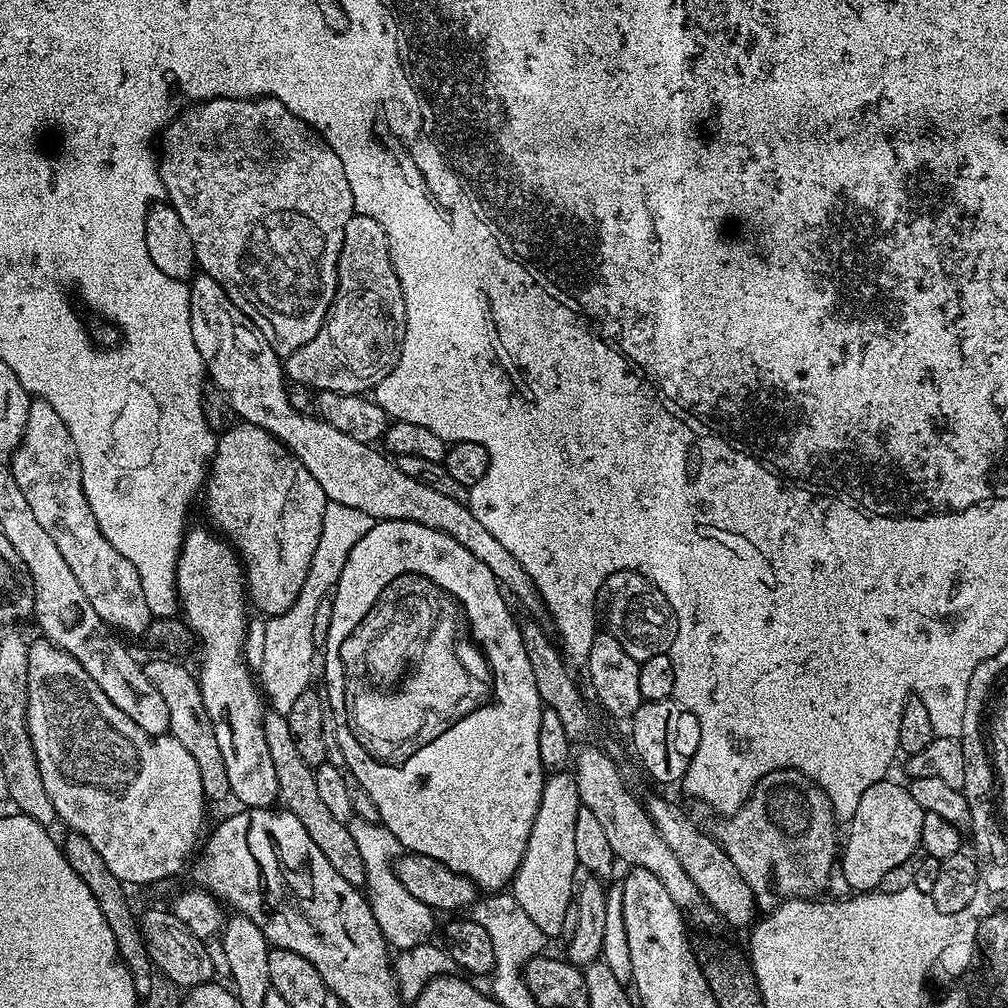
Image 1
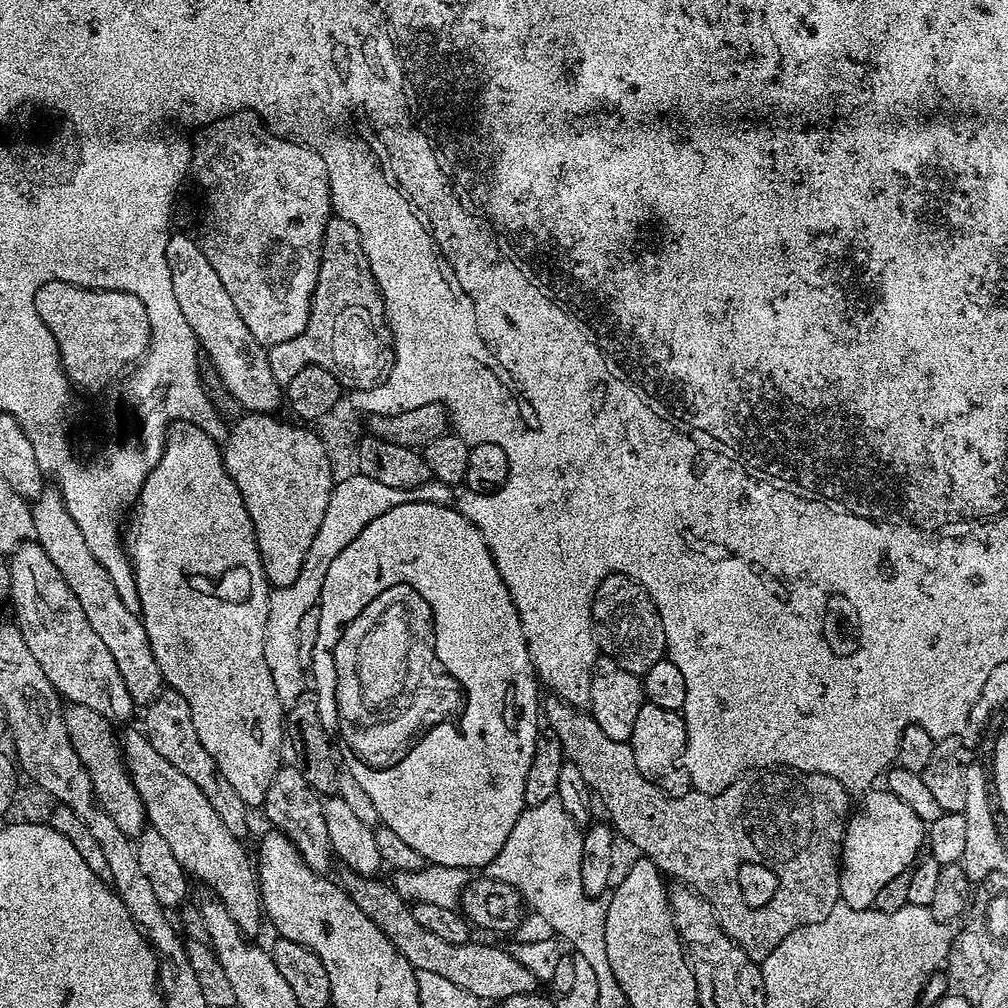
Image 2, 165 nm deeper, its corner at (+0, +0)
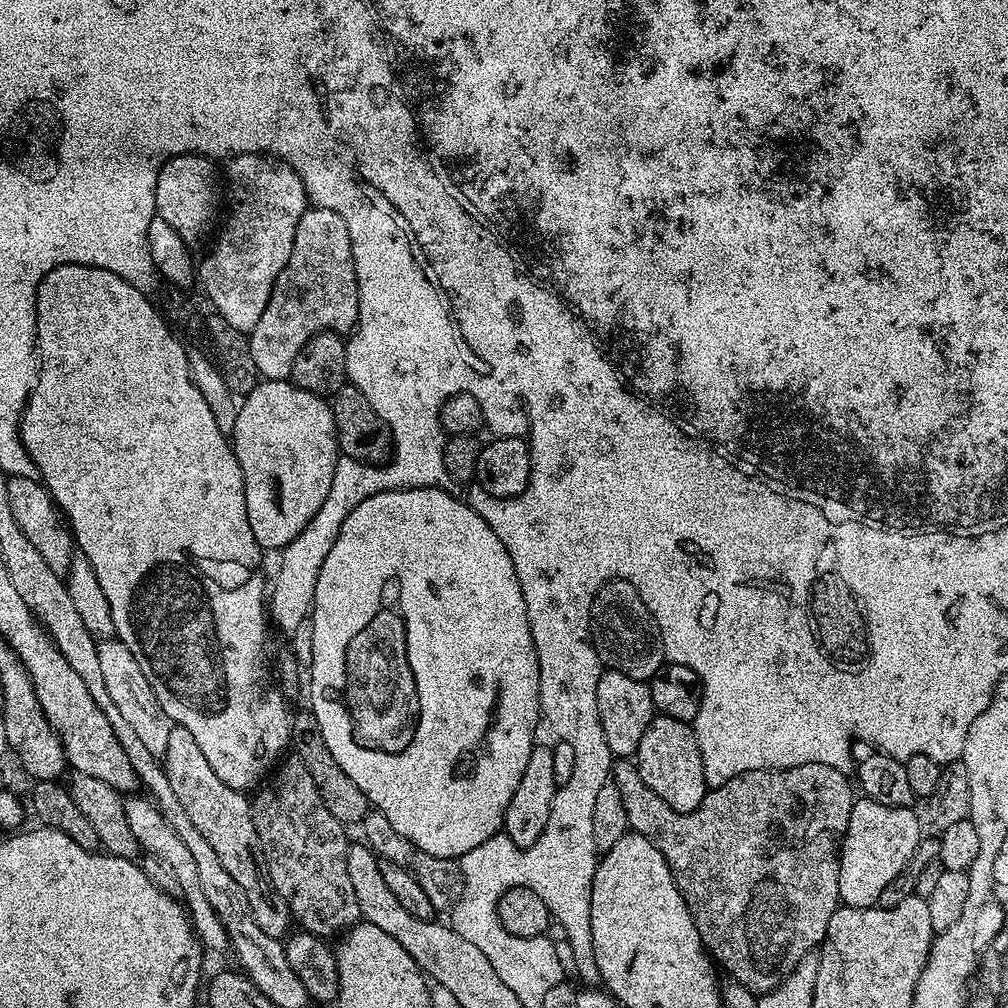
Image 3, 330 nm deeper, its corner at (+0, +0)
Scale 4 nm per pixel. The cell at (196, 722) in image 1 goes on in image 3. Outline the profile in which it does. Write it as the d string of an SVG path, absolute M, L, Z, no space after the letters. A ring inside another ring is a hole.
M174 726L170 730L170 742L166 746L162 763L166 778L170 778L174 795L182 801L190 822L194 822L206 842L210 842L210 847L214 854L218 854L218 859L222 861L230 878L234 878L234 882L242 886L250 901L250 914L254 914L254 922L258 922L258 926L266 934L270 934L270 938L283 941L294 924L292 911L268 877L262 846L258 842L258 830L254 830L249 797L244 792L226 786L226 782L222 782L222 778L218 778L218 774L210 770L206 754L202 754L198 742L194 742L194 734L190 734L190 730L185 728Z

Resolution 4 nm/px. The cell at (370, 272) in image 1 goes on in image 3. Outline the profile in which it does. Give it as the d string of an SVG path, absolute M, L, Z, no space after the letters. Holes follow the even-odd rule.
M310 206L304 211L302 218L298 222L298 230L294 234L294 250L290 252L290 262L286 262L282 274L278 274L278 278L274 284L274 290L270 296L270 302L266 306L266 310L262 312L262 318L258 318L258 326L254 326L248 336L248 354L252 356L253 366L265 380L287 380L292 374L294 358L298 358L302 346L306 346L306 342L311 336L316 335L317 332L339 332L341 334L348 334L351 333L359 323L358 278L354 270L354 254L350 246L350 230L346 230L346 222L342 222L342 214L338 214L329 208Z

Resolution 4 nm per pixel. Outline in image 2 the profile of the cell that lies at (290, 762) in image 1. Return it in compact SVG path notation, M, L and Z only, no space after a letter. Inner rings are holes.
M345 871L344 877L339 877L338 883L344 889L344 893L390 938L390 942L410 962L410 966L416 971L425 971L427 973L438 974L439 977L445 977L447 981L454 982L464 991L470 991L479 998L480 1001L503 1002L514 994L535 993L538 988L538 981L522 962L518 962L511 951L504 948L495 948L492 944L475 944L469 942L466 944L455 944L454 942L445 942L438 938L432 931L426 930L412 913L412 904L401 898L396 893L395 887L391 883L383 884L380 878L371 876L360 876L356 872Z

